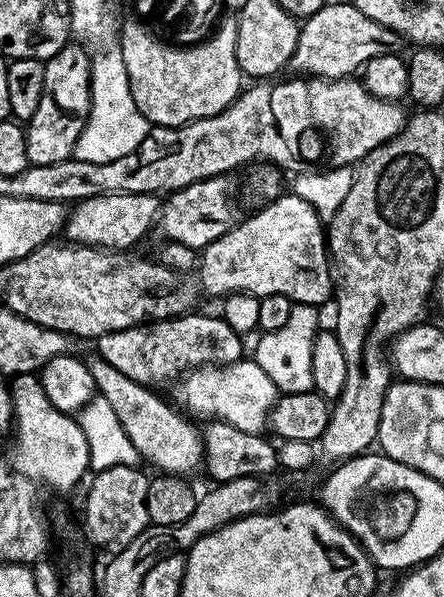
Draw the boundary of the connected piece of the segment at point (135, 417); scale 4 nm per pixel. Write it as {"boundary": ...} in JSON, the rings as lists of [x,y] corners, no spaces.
{"boundary":[[[90,355],[87,362],[100,398],[110,402],[111,409],[115,409],[115,415],[123,425],[123,433],[131,437],[131,445],[135,445],[142,460],[167,475],[192,476],[192,471],[202,466],[205,457],[202,432],[198,428],[196,431],[184,419],[186,416],[180,410],[177,412],[171,404],[161,402],[152,386],[131,381],[131,377],[123,377],[123,373],[115,369],[115,365],[102,359],[100,355]]]}

